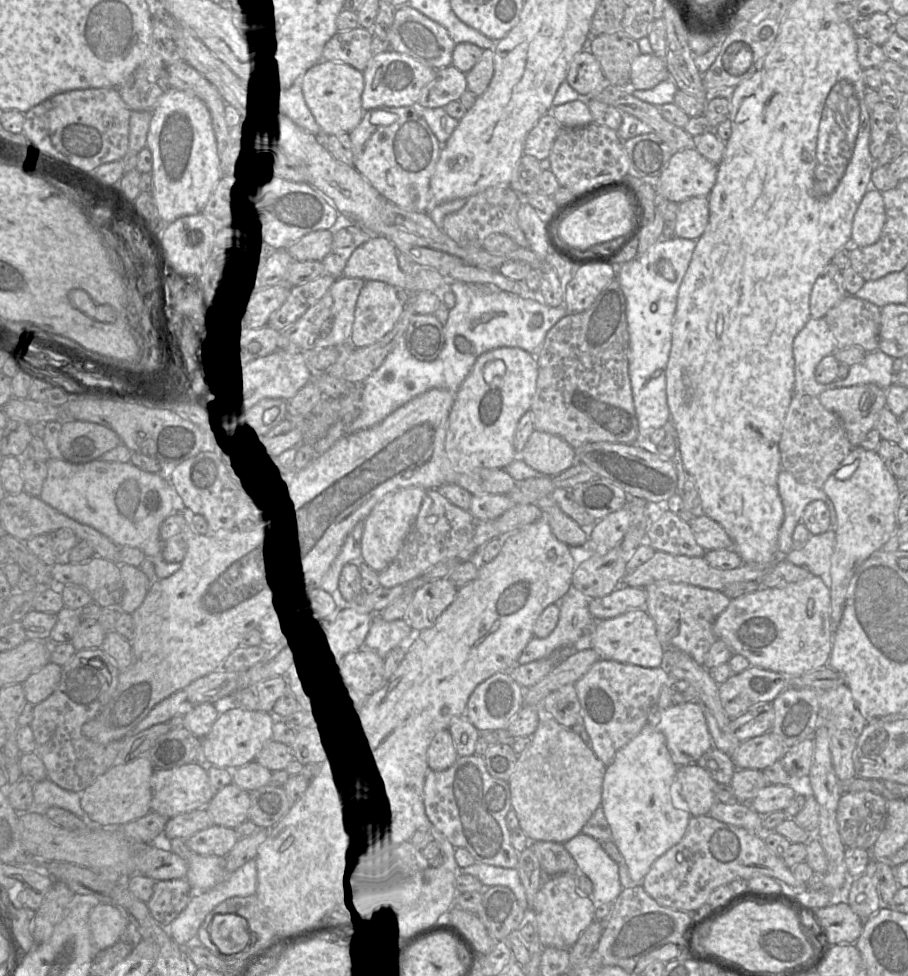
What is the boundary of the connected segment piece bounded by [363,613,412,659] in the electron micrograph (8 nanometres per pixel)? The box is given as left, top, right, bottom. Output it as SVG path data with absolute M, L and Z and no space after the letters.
M377 613L373 616L363 645L385 659L392 649L410 635L411 631L412 629L405 619L387 622Z

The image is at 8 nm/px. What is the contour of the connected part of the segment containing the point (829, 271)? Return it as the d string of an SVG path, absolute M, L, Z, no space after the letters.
M829 263L817 277L810 294L812 318L824 318L846 296L841 270Z

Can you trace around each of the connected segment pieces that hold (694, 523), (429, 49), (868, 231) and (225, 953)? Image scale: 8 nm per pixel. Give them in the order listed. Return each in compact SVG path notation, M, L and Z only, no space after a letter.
M706 515L688 521L696 542L706 551L714 549L733 549L734 543L725 529Z
M409 5L395 9L388 39L391 50L406 54L424 66L439 70L452 64L456 43L447 29Z
M869 189L854 215L851 233L853 246L869 246L878 241L885 224L886 214L882 192Z
M237 914L214 917L209 934L215 946L215 956L225 960L244 950L250 942L250 928L245 918Z

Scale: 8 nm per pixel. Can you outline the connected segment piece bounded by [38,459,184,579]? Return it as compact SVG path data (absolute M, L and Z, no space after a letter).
M50 459L42 491L42 501L70 517L107 536L117 546L140 549L153 562L158 579L177 572L181 563L168 563L163 558L165 542L160 538L160 526L174 513L182 512L183 502L167 476L146 472L130 462L106 462L98 459L73 464Z

